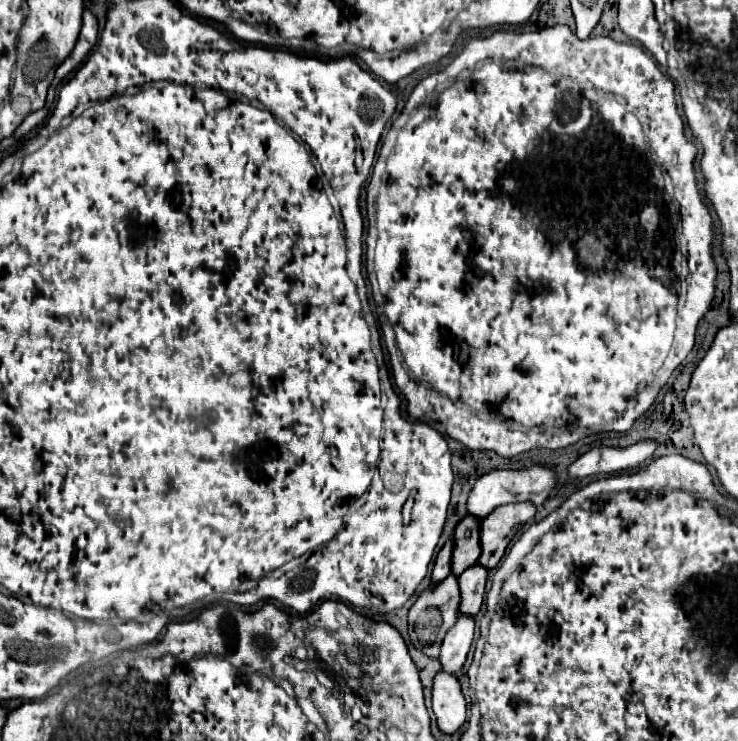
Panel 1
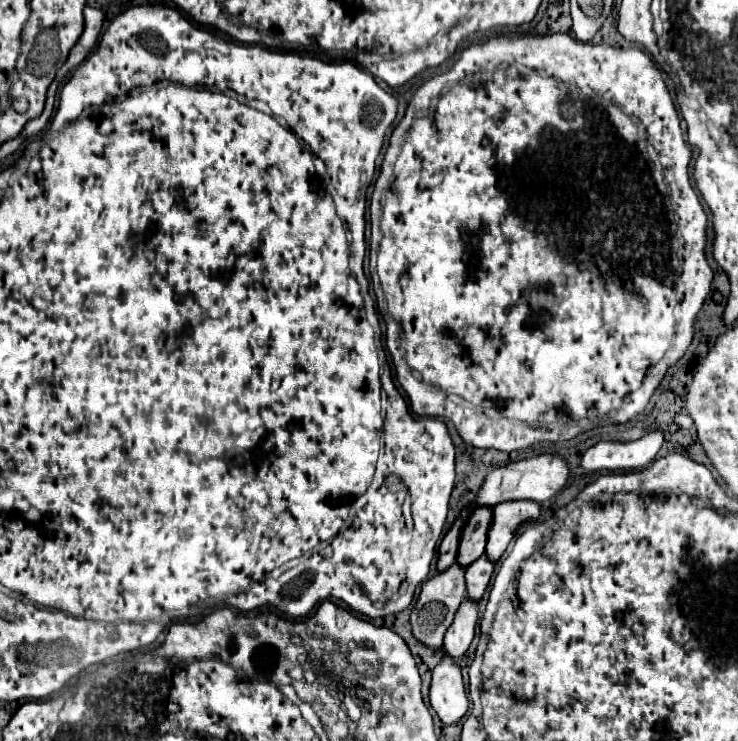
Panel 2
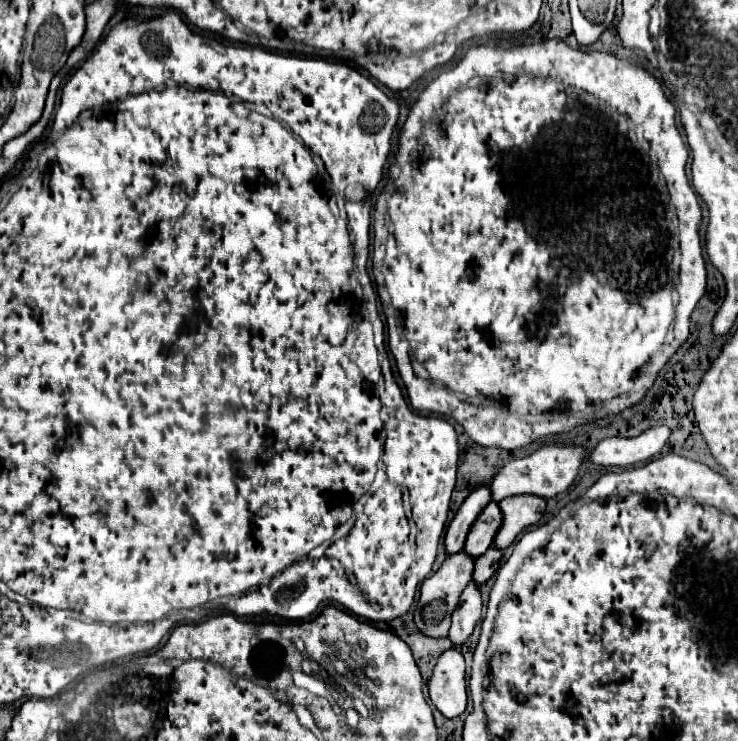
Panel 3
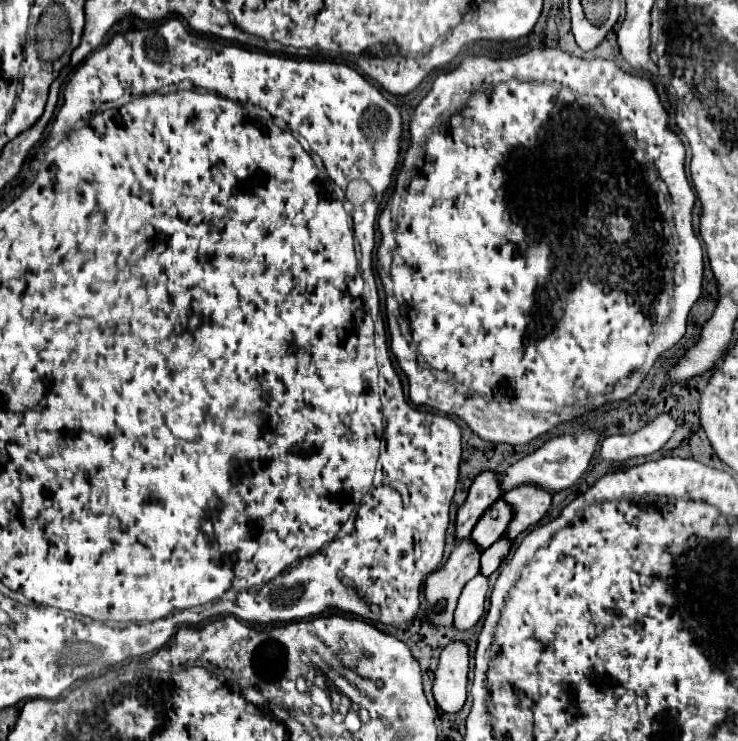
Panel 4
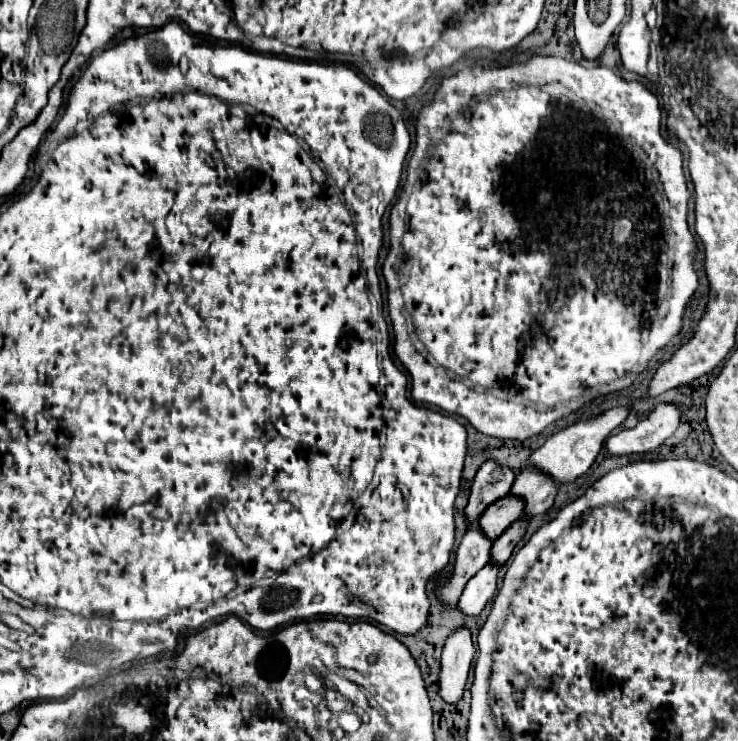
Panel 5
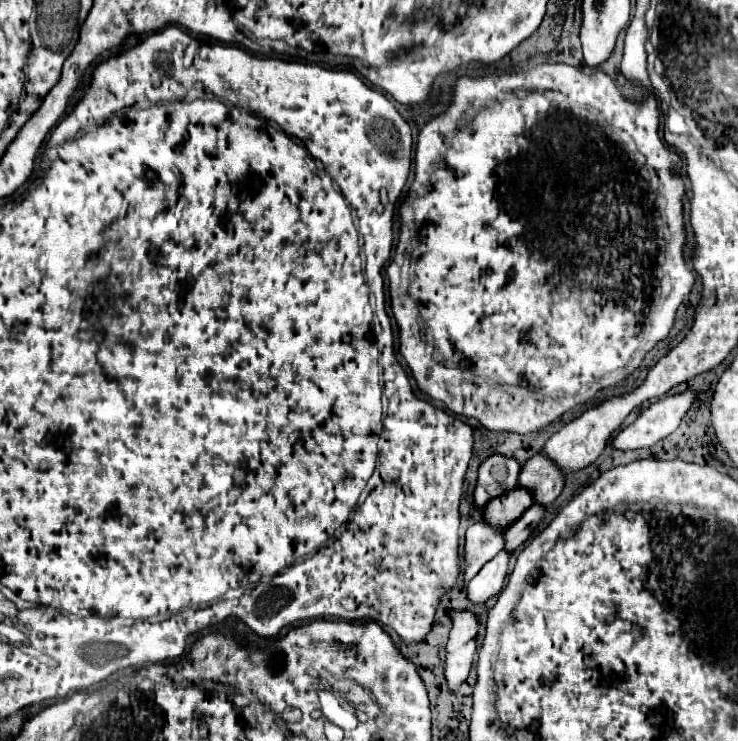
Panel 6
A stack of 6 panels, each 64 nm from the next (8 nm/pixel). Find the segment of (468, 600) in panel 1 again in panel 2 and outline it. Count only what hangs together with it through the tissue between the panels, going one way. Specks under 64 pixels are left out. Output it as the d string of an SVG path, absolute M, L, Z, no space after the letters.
M484 556L468 566L468 570L464 574L464 578L466 578L466 598L470 598L474 602L480 602L488 582L490 582L492 570L494 570L494 564L490 560L484 560Z

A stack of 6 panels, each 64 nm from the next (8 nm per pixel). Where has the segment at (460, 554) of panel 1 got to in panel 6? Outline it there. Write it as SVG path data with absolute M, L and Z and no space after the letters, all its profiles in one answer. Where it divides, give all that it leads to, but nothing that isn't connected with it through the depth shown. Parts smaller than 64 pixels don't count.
M514 488L494 500L490 500L484 508L484 522L490 526L498 526L498 528L506 528L510 526L514 520L518 520L522 516L522 512L526 508L530 508L534 504L532 494L524 488Z

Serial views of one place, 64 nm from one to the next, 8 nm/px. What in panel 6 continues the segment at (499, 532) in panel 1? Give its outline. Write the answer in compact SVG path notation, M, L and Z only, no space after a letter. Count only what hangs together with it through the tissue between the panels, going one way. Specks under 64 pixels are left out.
M536 454L522 466L518 486L532 492L536 504L548 506L560 496L564 488L564 476L546 456Z

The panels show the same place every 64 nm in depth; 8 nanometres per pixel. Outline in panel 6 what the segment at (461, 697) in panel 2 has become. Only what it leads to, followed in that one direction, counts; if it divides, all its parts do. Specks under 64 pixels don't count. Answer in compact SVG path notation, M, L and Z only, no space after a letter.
M454 612L454 626L446 644L446 668L444 678L448 690L454 692L462 682L466 682L472 658L476 654L476 632L478 620L472 612Z

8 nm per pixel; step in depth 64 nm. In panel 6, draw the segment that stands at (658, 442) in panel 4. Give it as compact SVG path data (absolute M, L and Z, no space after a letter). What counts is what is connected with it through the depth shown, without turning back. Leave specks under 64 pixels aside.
M692 390L660 398L650 408L646 408L634 424L626 426L620 434L616 434L616 438L612 440L612 448L640 450L640 448L650 448L656 442L664 440L680 426L680 420L692 406L694 398L696 392Z

